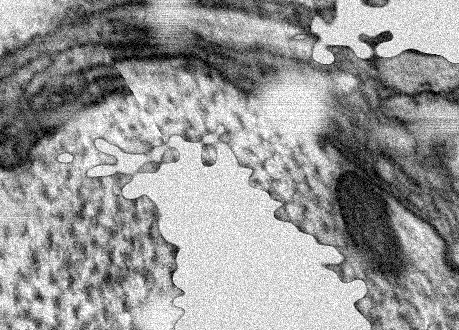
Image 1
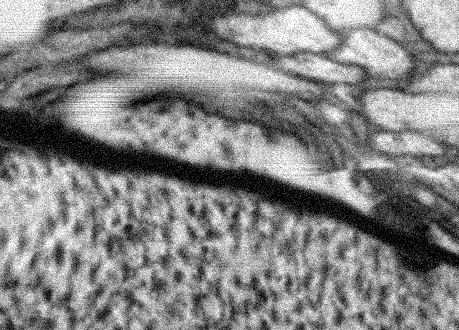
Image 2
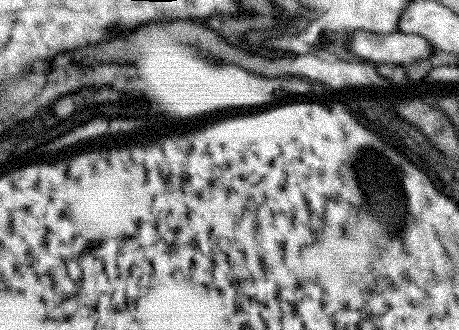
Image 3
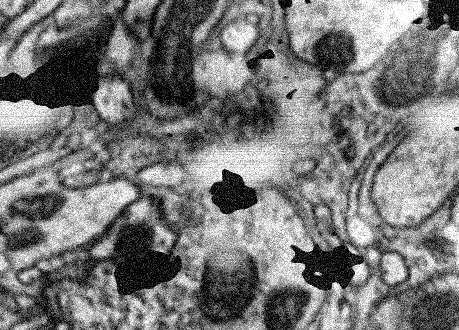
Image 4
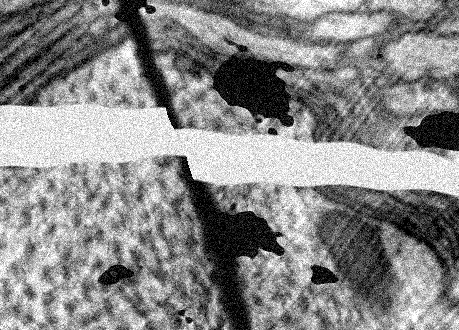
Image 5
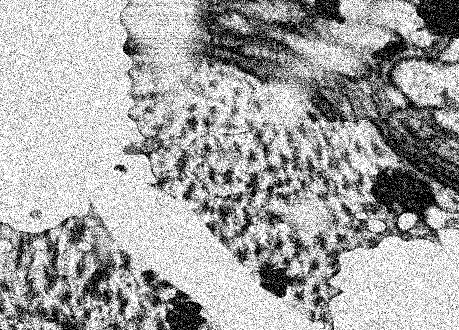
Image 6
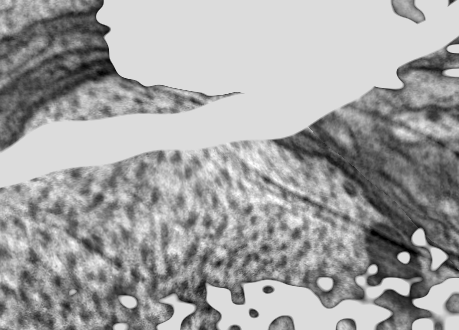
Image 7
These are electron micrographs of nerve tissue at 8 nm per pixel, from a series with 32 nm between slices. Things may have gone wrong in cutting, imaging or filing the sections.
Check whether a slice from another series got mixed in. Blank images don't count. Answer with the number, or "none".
4

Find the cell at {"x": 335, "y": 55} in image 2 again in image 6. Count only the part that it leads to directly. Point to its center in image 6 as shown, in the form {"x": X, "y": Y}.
{"x": 404, "y": 19}

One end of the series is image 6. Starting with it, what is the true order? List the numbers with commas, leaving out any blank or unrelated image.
6, 3, 7, 5, 1, 2

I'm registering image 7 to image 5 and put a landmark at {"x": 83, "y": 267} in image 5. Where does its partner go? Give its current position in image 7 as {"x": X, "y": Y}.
{"x": 91, "y": 281}

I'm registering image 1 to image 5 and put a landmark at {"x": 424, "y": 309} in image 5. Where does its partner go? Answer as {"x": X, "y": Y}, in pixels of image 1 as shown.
{"x": 432, "y": 274}

